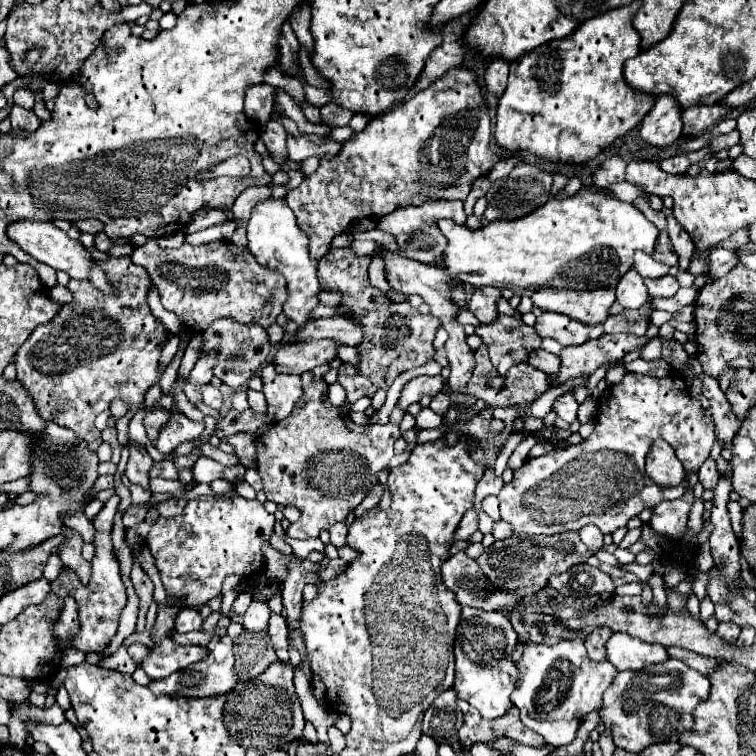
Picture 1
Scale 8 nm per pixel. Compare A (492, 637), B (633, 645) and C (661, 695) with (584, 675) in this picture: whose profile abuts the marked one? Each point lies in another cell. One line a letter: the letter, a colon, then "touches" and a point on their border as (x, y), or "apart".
A: touches (515, 685)
B: touches (613, 664)
C: touches (606, 690)

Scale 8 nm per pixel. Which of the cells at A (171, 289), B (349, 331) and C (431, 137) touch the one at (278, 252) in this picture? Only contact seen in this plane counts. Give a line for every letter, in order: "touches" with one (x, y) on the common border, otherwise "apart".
A: touches (271, 271)
B: touches (305, 325)
C: touches (301, 228)

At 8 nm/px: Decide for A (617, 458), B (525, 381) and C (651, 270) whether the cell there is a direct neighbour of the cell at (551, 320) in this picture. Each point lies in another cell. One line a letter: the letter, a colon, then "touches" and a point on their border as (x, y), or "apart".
A: apart
B: apart
C: apart

